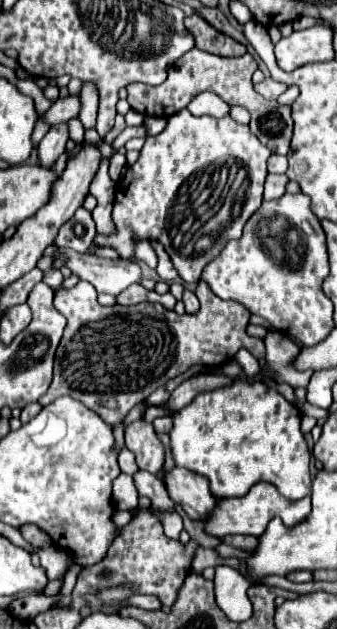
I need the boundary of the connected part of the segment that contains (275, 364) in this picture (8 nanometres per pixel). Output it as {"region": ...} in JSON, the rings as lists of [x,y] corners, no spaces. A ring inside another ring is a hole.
{"region":[[[269,330],[265,336],[267,346],[267,364],[275,374],[277,382],[287,382],[293,388],[307,386],[311,380],[311,370],[299,372],[293,368],[293,358],[299,354],[299,346],[285,334]]]}

